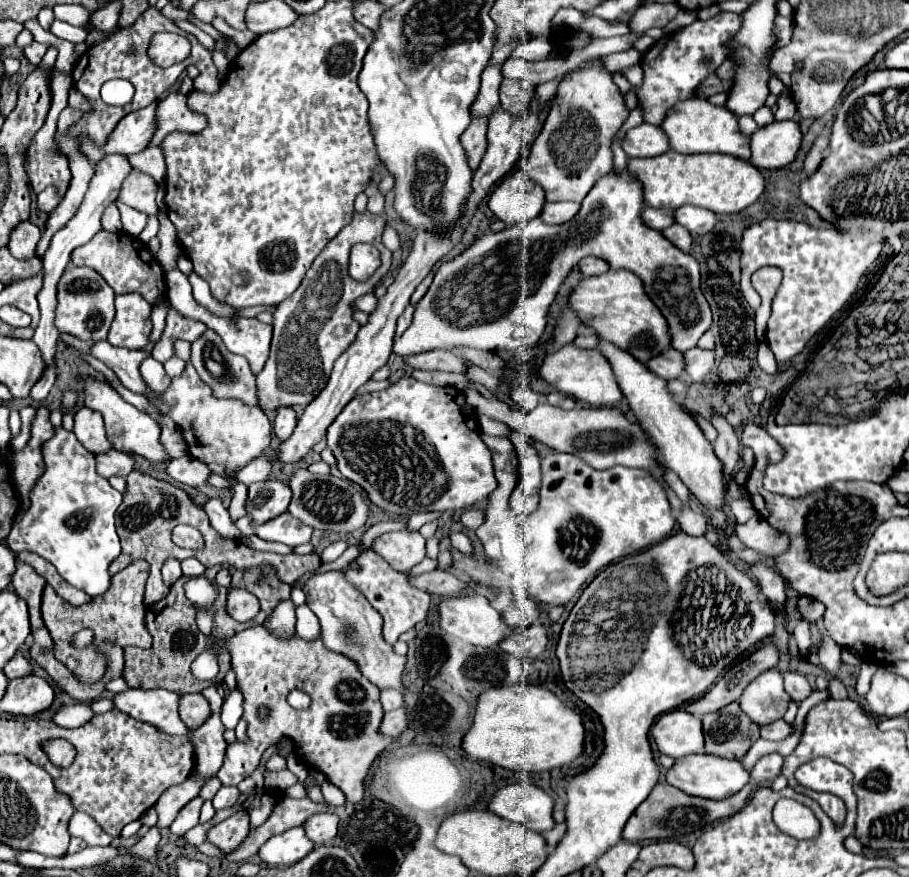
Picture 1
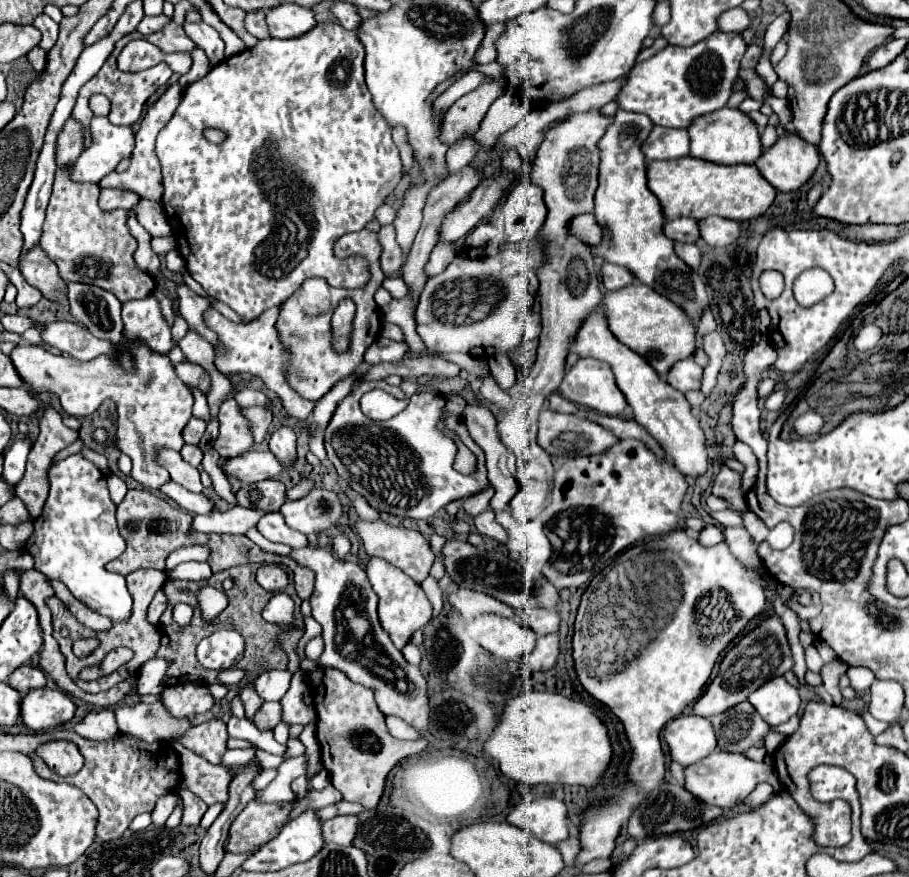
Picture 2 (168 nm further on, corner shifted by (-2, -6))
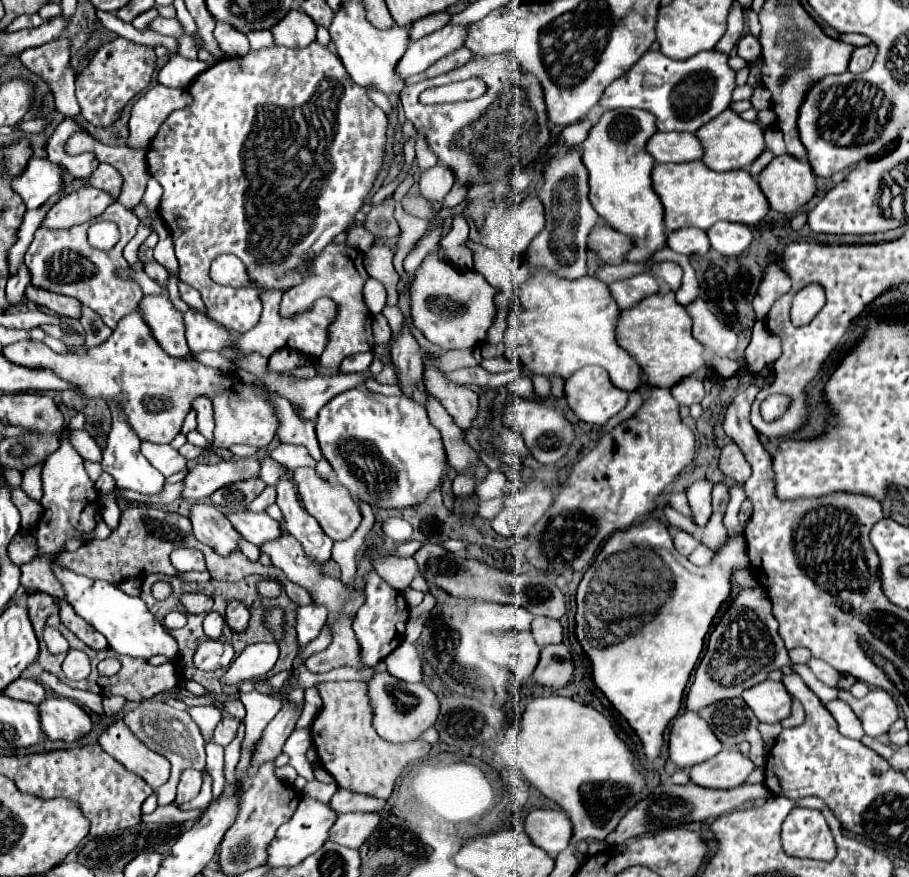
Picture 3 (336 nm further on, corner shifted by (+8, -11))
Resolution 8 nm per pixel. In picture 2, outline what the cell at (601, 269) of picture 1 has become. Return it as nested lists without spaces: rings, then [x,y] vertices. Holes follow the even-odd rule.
[[[603,264],[601,266],[601,282],[607,290],[617,290],[617,288],[631,284],[633,276],[625,268],[619,268],[615,264]]]

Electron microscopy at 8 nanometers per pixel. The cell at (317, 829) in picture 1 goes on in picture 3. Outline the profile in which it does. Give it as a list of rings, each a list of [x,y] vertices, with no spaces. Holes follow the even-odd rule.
[[[343,813],[333,825],[329,839],[345,847],[359,849],[373,837],[379,823],[381,823],[379,813]]]

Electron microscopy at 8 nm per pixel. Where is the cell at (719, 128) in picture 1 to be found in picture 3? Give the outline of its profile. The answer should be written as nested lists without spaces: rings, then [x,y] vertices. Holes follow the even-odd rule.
[[[727,109],[727,113],[721,113],[713,121],[703,125],[703,129],[697,131],[697,137],[701,139],[701,143],[705,147],[703,163],[713,171],[747,169],[765,151],[763,129],[757,123],[749,123],[749,121],[741,119],[733,109]]]

